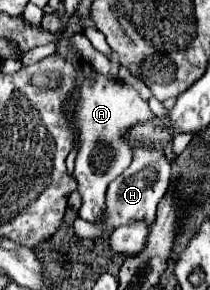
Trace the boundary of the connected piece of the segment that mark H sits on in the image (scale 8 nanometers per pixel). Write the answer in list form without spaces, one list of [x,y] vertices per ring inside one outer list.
[[[136,147],[134,157],[126,173],[122,173],[118,179],[114,179],[108,187],[106,193],[106,207],[102,213],[100,223],[76,219],[74,221],[74,231],[80,239],[98,239],[102,233],[110,233],[120,225],[128,225],[132,221],[144,221],[148,227],[156,219],[156,209],[158,203],[164,199],[170,183],[170,161],[164,157],[162,149],[150,149],[150,147]]]

